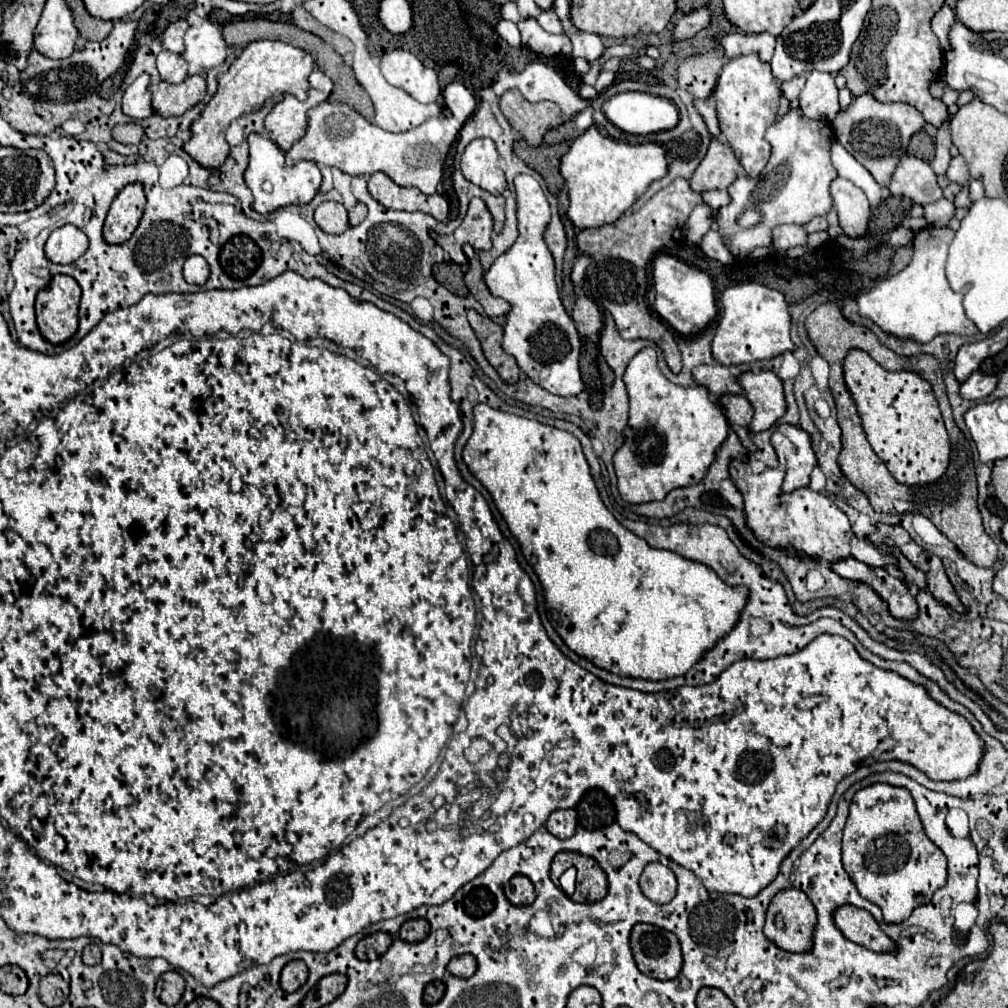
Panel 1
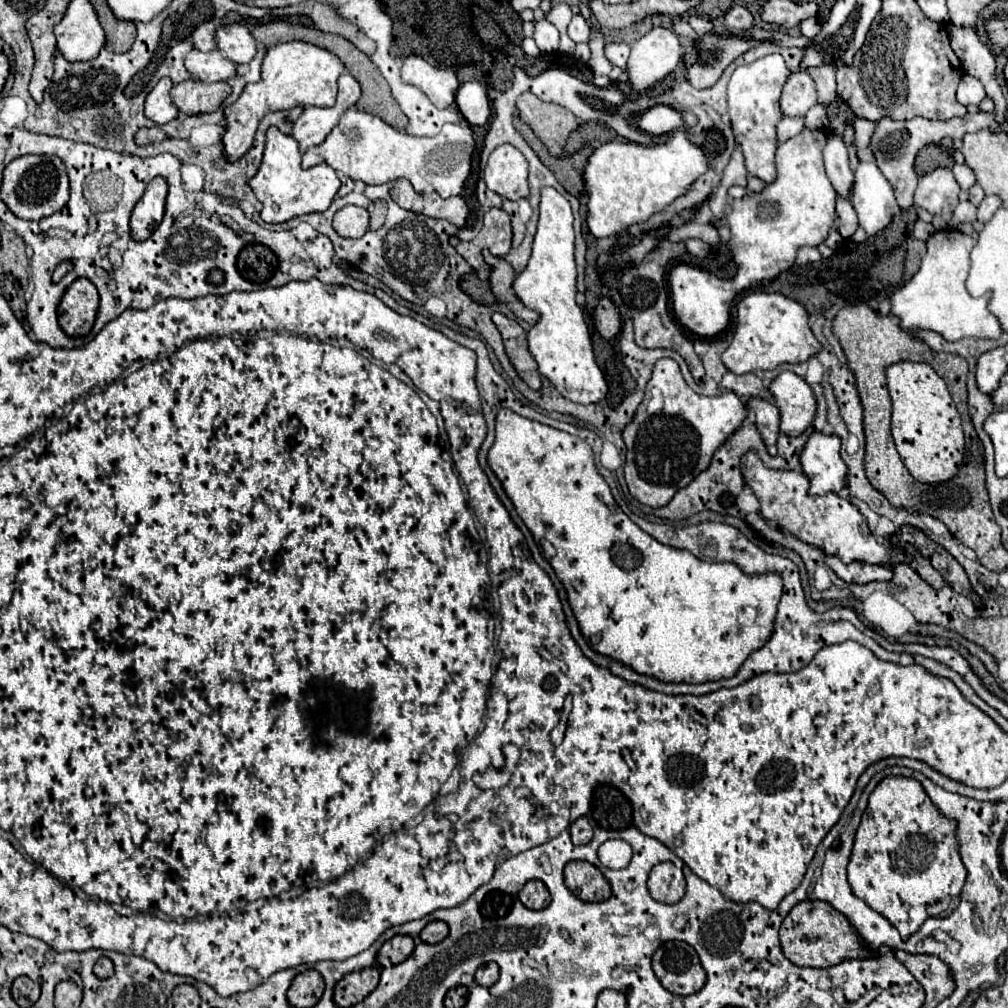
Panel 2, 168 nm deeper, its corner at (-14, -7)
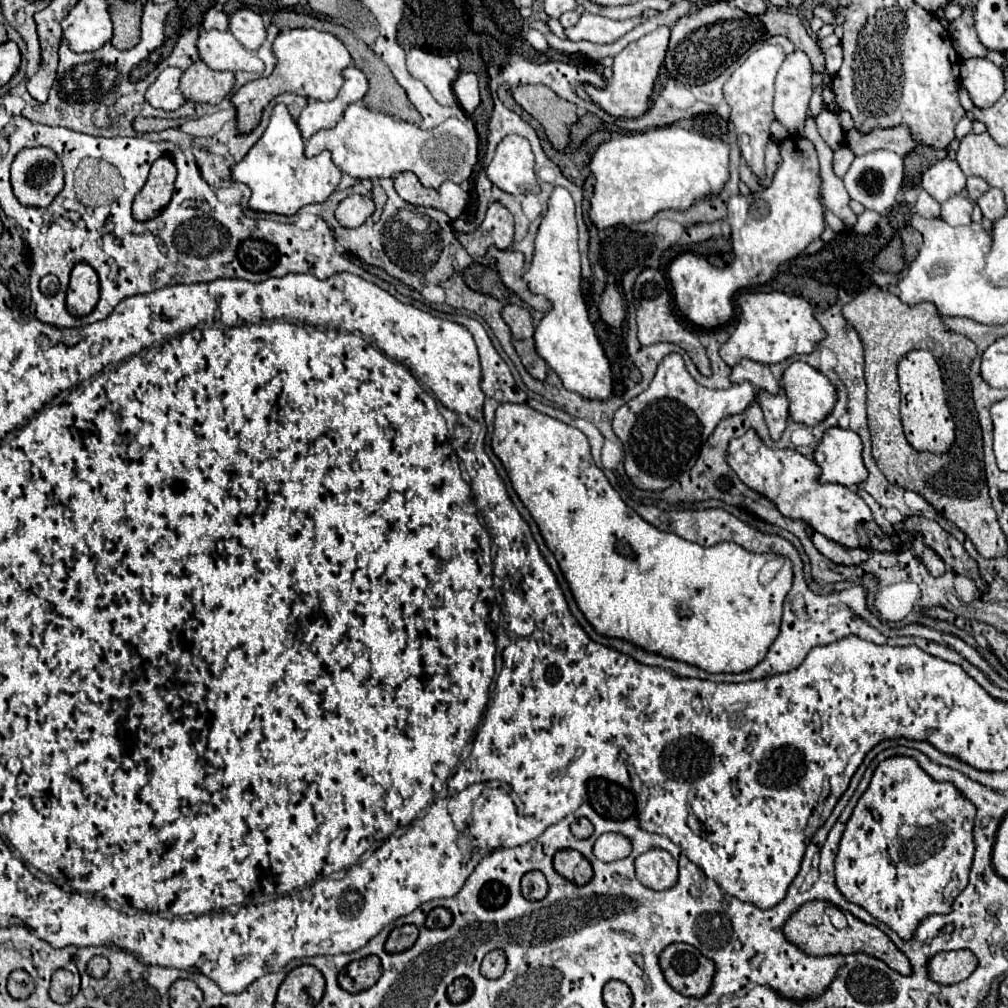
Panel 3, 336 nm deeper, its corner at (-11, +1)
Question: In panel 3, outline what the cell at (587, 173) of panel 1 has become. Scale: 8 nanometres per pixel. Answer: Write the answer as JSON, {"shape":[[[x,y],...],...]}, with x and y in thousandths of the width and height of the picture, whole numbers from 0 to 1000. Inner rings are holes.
{"shape":[[[671,124],[647,126],[637,132],[619,132],[605,140],[599,140],[591,148],[585,160],[585,168],[591,176],[589,195],[585,199],[587,201],[585,217],[589,219],[593,227],[603,227],[609,223],[645,219],[653,209],[661,209],[661,207],[681,209],[688,201],[708,195],[718,188],[720,180],[724,178],[722,154],[724,154],[724,146],[716,138],[700,136],[690,130],[671,126]]]}

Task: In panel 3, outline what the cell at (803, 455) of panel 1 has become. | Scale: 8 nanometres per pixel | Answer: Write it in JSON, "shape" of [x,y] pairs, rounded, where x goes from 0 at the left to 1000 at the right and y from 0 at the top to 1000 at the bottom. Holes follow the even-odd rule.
{"shape":[[[821,426],[808,449],[808,457],[815,465],[813,477],[817,479],[833,479],[845,483],[861,475],[861,465],[855,457],[853,432],[843,426]]]}

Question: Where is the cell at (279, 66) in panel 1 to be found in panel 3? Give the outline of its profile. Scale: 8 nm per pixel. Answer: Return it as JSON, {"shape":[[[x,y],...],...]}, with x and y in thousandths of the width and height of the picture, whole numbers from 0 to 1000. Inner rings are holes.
{"shape":[[[288,29],[278,33],[272,41],[272,55],[276,57],[276,63],[268,76],[248,80],[230,94],[230,102],[236,110],[236,128],[240,132],[248,132],[258,122],[262,106],[278,92],[294,92],[315,100],[329,100],[341,82],[339,70],[349,64],[343,45],[329,33],[315,29]]]}

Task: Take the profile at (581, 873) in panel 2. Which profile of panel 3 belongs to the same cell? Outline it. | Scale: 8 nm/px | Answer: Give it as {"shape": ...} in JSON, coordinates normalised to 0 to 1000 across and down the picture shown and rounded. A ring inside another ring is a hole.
{"shape":[[[558,842],[550,848],[550,862],[554,868],[569,878],[579,878],[587,872],[587,858],[569,842]]]}

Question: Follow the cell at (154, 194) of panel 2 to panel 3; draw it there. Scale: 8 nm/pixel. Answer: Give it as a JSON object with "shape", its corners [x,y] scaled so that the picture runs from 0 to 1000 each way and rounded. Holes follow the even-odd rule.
{"shape":[[[159,156],[151,162],[149,174],[141,189],[135,193],[131,211],[135,219],[147,219],[155,215],[171,197],[173,191],[173,178],[175,178],[175,164],[169,156]]]}

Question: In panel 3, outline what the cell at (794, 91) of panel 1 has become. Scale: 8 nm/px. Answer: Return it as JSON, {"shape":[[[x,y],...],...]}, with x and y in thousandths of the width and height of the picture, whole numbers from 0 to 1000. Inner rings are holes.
{"shape":[[[790,49],[776,63],[770,76],[768,114],[784,134],[798,134],[798,120],[806,96],[806,63],[804,57]]]}

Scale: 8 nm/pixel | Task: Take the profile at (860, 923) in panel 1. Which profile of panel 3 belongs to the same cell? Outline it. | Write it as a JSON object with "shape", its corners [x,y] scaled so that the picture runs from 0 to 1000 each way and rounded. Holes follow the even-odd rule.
{"shape":[[[952,941],[952,943],[937,943],[925,949],[921,953],[921,963],[925,965],[927,973],[933,973],[935,977],[946,977],[964,967],[964,951],[966,951],[966,961],[970,957],[970,951],[962,941]]]}

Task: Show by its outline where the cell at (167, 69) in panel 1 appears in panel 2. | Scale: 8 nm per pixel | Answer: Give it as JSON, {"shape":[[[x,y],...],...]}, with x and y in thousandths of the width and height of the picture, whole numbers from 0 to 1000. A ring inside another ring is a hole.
{"shape":[[[191,49],[184,59],[184,68],[191,78],[211,82],[211,80],[225,80],[233,74],[233,64],[225,61],[215,49],[209,53],[197,53]]]}

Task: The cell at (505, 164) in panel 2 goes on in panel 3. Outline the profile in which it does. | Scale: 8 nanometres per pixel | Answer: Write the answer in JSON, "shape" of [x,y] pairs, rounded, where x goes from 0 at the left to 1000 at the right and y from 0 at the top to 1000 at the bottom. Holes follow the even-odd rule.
{"shape":[[[516,134],[500,136],[482,172],[484,178],[502,191],[516,193],[524,189],[528,191],[536,189],[530,174],[530,152],[522,136]]]}

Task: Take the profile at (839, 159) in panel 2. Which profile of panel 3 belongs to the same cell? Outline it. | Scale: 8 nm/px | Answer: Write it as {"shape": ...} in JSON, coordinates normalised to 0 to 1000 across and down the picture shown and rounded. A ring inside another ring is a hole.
{"shape":[[[815,102],[815,112],[810,114],[810,124],[812,130],[815,134],[815,138],[825,146],[825,148],[833,148],[837,142],[837,130],[829,118],[829,114]]]}

